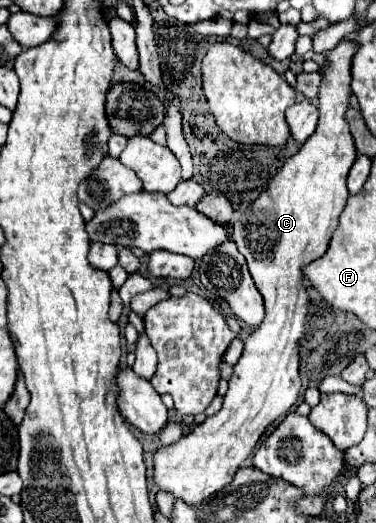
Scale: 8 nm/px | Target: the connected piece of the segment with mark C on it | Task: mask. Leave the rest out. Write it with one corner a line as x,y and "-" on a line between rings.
341,40
335,48
323,52
325,66
321,66
323,76
323,88
319,88
317,106
319,106
319,124
313,136
301,146
301,150
287,158
279,174
269,182
269,188
253,202
249,212
235,212
231,226
239,252
247,258
249,272
257,284
257,290
261,292
265,300
265,320
259,324
257,330
251,332
245,340
245,350
239,358
239,362
233,368
233,376
229,380
229,390
225,394
223,408
207,418
203,424
195,426
187,436
177,440
175,444
161,446
155,452
155,468
153,468
153,484
155,488
169,492
175,500
183,500
185,504
201,504
207,496
215,494
217,490
231,484
235,472
241,468
241,464
251,456
255,450
261,434
265,428
279,416
287,414
289,408
295,404
301,388
299,378
299,338
305,330
305,314
307,314
307,290
301,286
303,274
301,266
321,258
327,250
327,244
331,240
333,230
337,228
339,214
345,208
347,202
347,174
349,168
355,162
355,144
353,136
349,132
349,124
345,120
345,112
349,110
349,98
351,98
351,62
357,52
359,44
353,40

